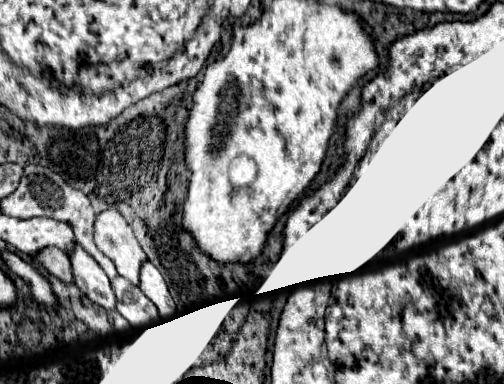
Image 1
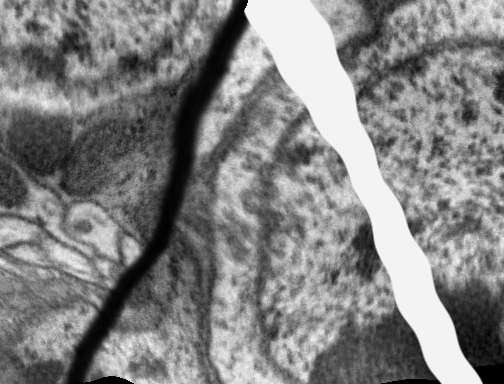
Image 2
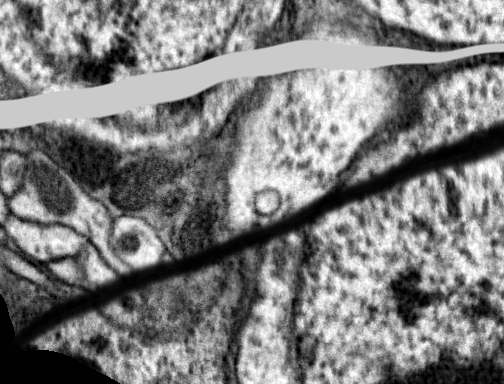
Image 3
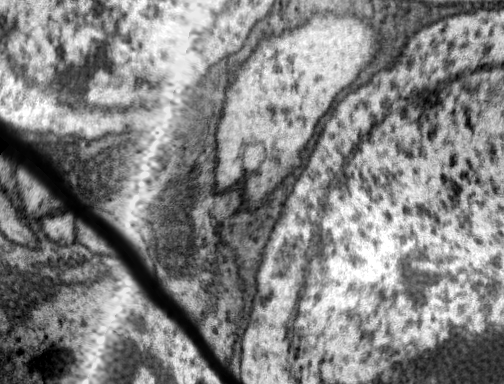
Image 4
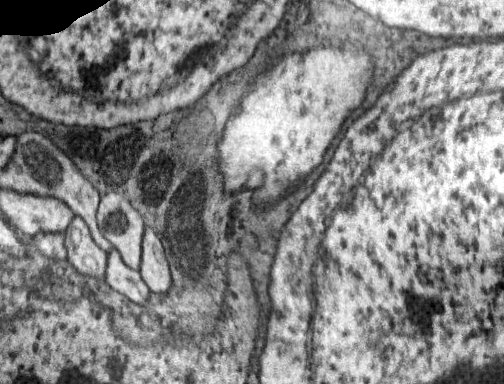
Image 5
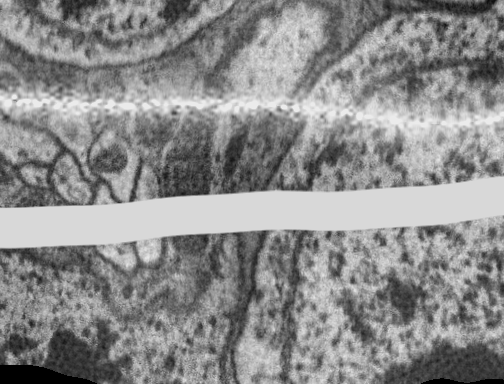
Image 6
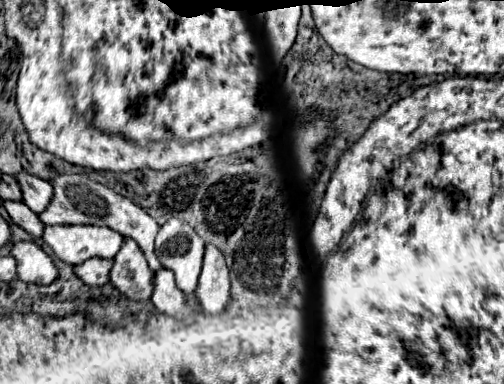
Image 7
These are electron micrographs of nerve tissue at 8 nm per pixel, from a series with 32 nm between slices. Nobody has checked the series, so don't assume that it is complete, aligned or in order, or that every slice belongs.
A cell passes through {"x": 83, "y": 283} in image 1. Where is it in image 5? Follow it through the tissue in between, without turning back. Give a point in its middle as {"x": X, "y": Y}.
{"x": 82, "y": 254}

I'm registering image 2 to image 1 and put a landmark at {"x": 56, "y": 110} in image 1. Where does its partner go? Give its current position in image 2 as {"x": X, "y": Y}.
{"x": 28, "y": 88}

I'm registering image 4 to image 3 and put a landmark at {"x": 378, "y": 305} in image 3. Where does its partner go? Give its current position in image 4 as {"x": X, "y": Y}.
{"x": 388, "y": 290}

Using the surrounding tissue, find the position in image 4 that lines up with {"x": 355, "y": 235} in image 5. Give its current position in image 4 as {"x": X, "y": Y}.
{"x": 349, "y": 216}

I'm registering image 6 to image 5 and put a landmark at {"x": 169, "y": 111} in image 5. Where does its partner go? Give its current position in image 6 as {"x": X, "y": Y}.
{"x": 152, "y": 53}

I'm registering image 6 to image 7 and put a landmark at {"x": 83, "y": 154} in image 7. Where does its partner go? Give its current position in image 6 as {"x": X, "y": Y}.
{"x": 22, "y": 40}

